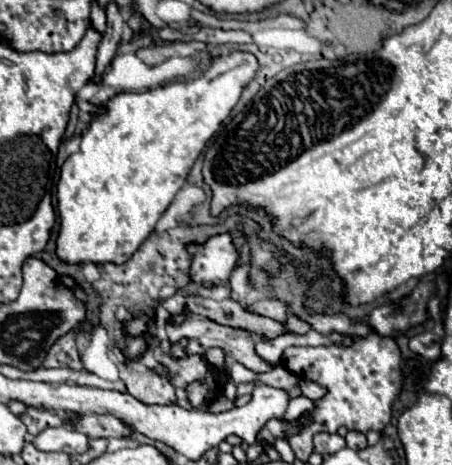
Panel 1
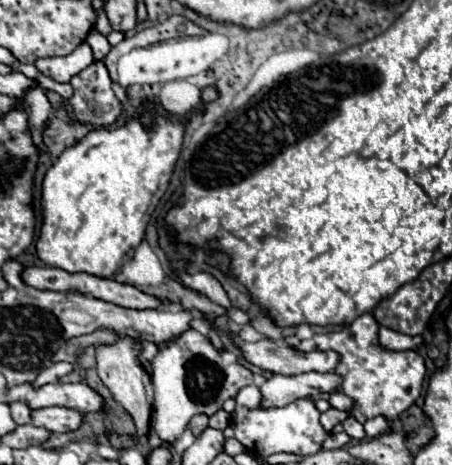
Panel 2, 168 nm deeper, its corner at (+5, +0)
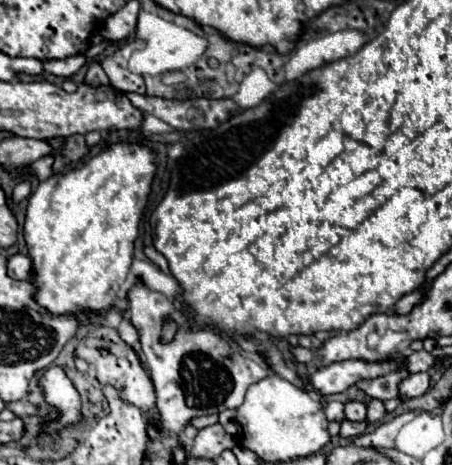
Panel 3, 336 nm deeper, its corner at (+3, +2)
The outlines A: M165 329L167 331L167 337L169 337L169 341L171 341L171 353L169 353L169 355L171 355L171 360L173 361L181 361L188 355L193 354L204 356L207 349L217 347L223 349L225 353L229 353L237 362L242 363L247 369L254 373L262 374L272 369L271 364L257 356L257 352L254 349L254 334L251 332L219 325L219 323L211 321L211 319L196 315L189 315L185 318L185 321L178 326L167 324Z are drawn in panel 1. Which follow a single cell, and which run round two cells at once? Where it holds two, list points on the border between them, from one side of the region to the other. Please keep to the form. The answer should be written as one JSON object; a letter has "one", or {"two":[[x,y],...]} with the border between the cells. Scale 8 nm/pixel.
{"A":{"two":[[171,342],[185,337],[189,341],[186,344],[185,350],[188,354]]}}

